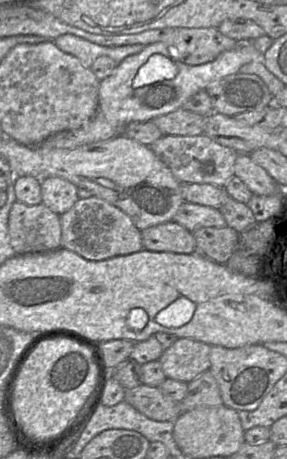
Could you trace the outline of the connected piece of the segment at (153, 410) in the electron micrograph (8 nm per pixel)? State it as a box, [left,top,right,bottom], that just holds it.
[124,384,179,421]

